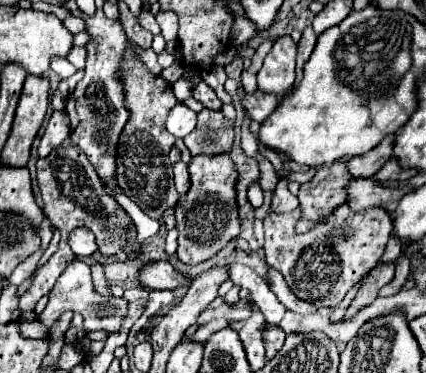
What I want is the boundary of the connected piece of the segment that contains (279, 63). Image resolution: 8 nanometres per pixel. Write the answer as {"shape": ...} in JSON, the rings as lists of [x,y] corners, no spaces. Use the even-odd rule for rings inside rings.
{"shape":[[[289,35],[279,37],[267,53],[261,71],[257,73],[259,89],[277,97],[289,93],[295,83],[295,55],[297,43]]]}

